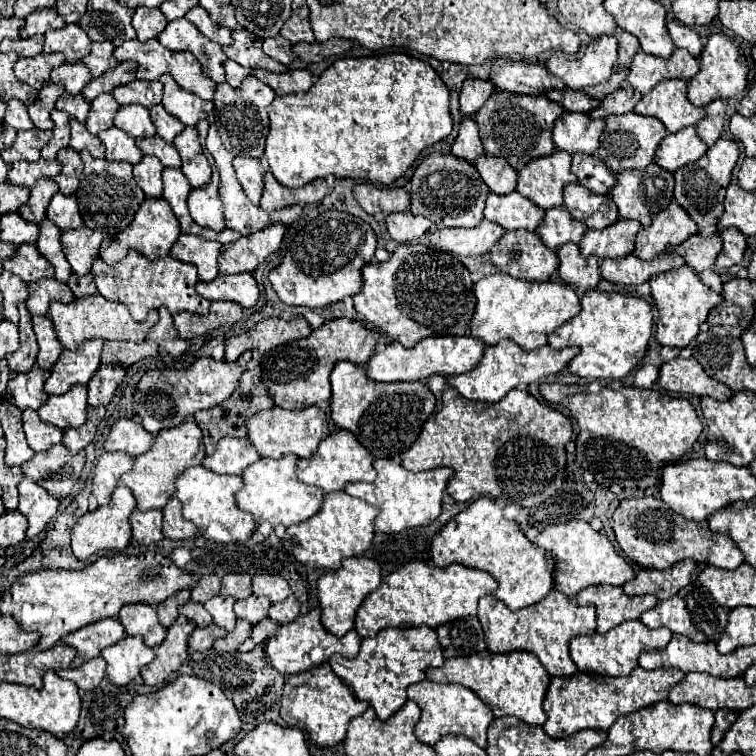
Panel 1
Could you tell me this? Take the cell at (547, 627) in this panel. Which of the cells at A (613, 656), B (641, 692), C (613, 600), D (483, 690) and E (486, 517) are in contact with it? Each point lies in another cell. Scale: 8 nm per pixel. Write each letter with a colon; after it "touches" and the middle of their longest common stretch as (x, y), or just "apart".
A: touches (568, 648)
B: touches (564, 676)
C: touches (585, 605)
D: touches (524, 651)
E: touches (521, 607)

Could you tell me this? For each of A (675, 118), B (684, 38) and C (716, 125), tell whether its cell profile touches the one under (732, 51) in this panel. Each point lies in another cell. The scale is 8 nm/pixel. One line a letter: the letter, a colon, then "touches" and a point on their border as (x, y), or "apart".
A: touches (690, 101)
B: touches (702, 50)
C: touches (714, 100)

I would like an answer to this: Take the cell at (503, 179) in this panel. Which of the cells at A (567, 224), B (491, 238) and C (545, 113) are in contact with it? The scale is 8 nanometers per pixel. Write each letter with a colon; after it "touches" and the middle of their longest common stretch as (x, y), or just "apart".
A: apart
B: apart
C: touches (504, 159)

